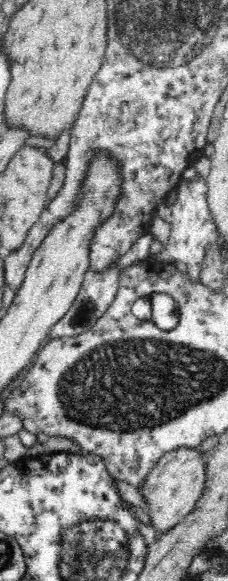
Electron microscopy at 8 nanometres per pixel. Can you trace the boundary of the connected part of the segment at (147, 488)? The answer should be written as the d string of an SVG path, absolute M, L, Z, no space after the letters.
M179 449L179 451L167 453L161 460L157 461L156 465L145 473L142 483L138 487L140 497L142 498L142 507L149 515L150 525L153 531L161 536L164 536L170 529L173 529L188 513L193 509L198 498L202 495L202 490L205 484L205 469L206 465L202 462L201 453L198 450L190 451L189 449Z

